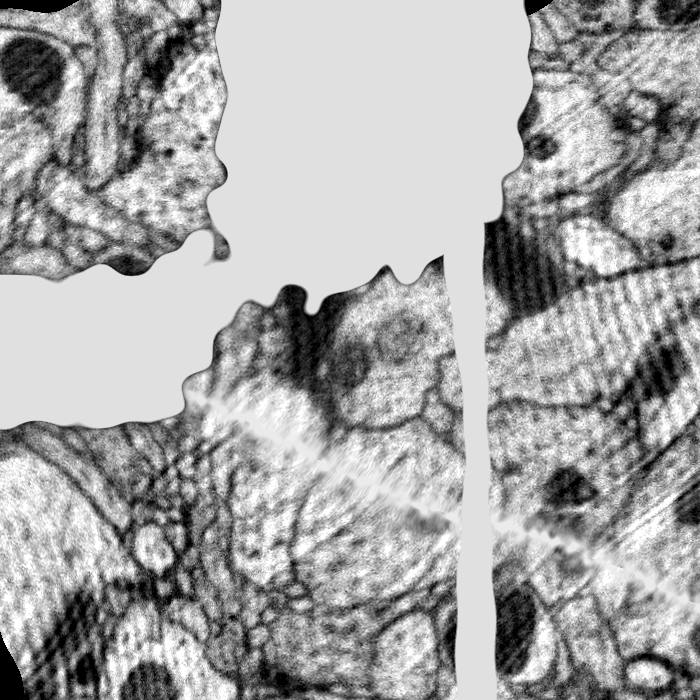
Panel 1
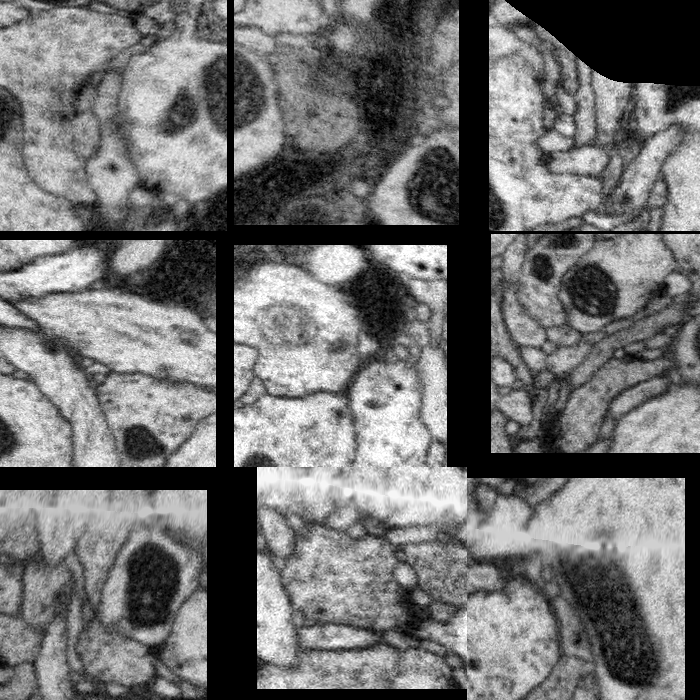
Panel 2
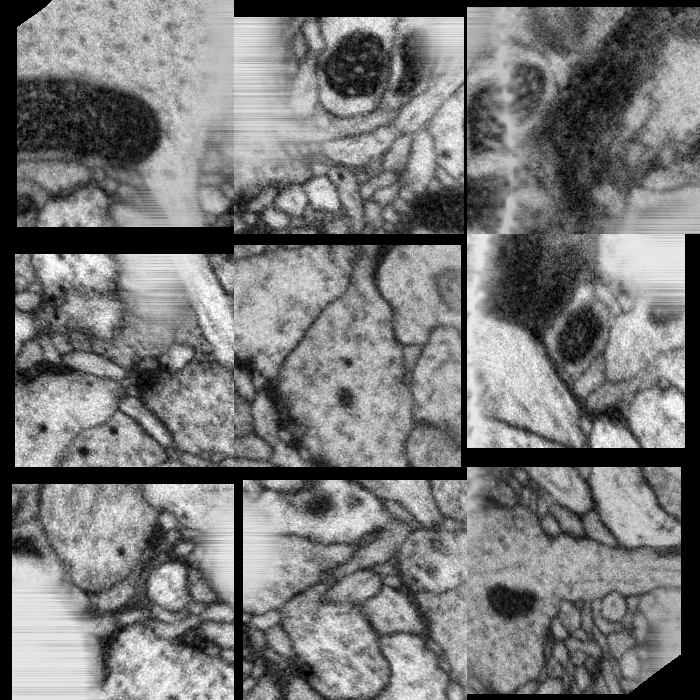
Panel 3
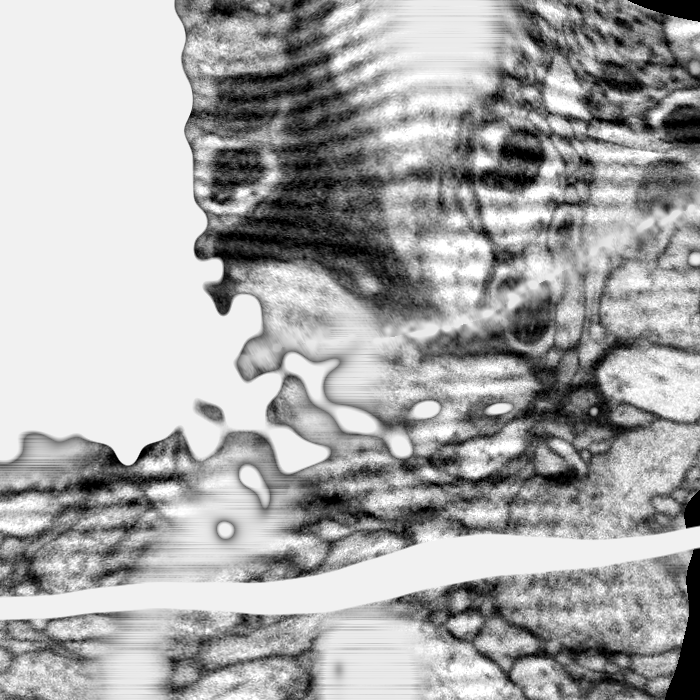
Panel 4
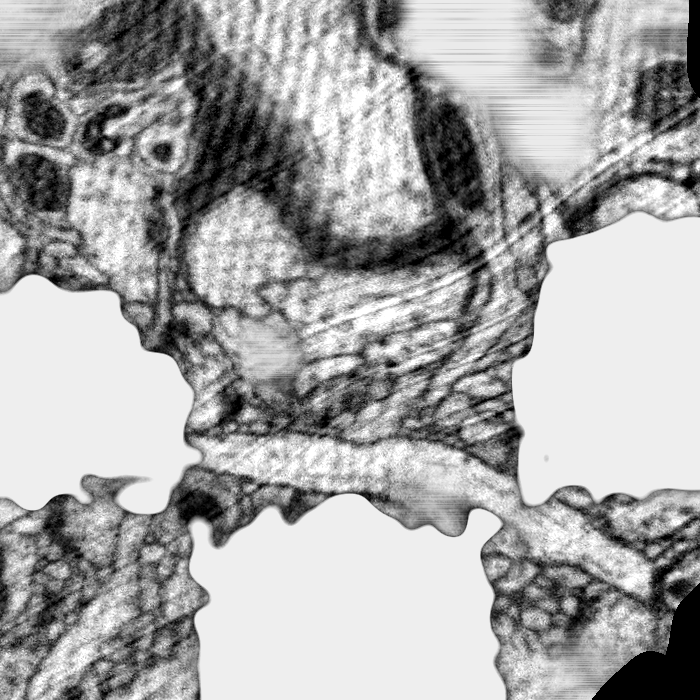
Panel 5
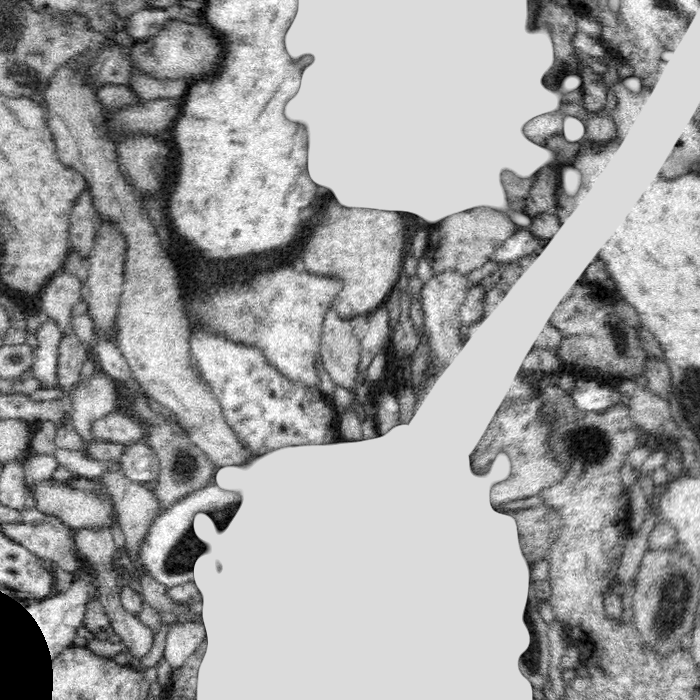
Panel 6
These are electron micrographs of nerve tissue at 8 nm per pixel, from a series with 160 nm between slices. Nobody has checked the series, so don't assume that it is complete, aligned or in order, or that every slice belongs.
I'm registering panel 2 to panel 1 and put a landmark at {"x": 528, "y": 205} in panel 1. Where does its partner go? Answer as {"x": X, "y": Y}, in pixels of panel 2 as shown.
{"x": 179, "y": 197}

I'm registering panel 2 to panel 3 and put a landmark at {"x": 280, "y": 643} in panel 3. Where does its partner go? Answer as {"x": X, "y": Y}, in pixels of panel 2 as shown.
{"x": 33, "y": 671}

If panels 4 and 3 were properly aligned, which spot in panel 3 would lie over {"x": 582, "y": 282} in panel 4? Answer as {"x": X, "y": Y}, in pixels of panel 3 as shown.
{"x": 635, "y": 370}

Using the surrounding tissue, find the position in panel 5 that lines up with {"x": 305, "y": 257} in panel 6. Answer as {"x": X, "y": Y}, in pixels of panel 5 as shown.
{"x": 293, "y": 268}

